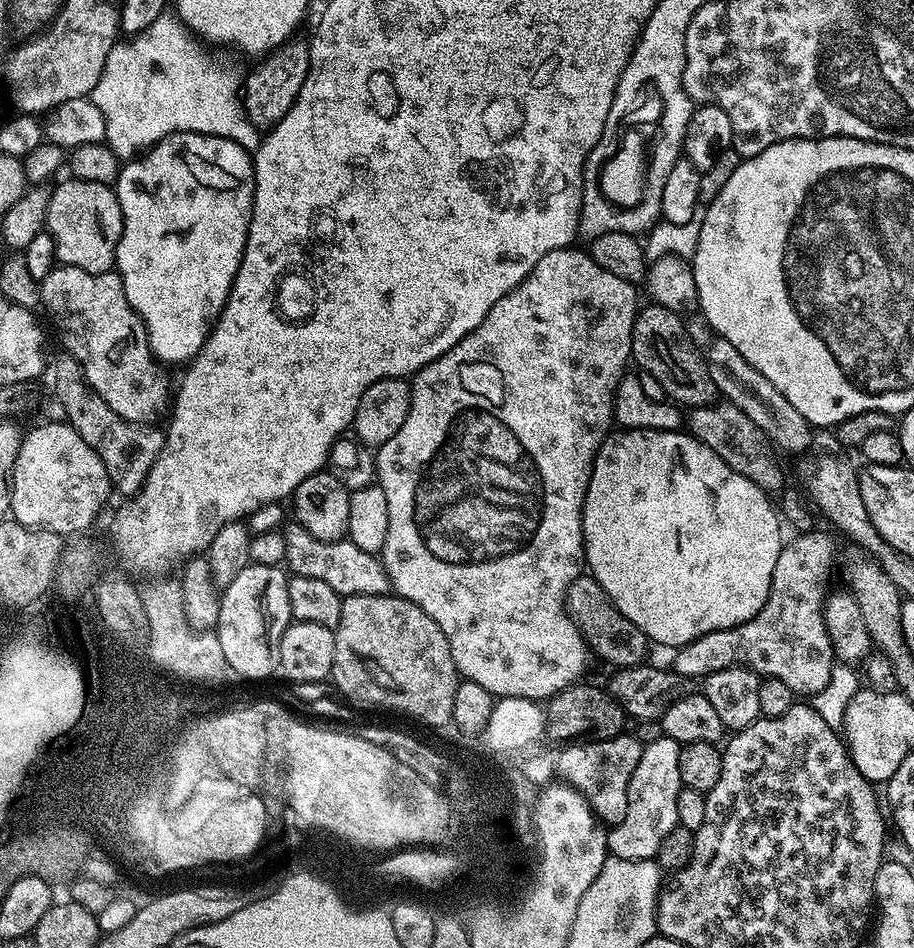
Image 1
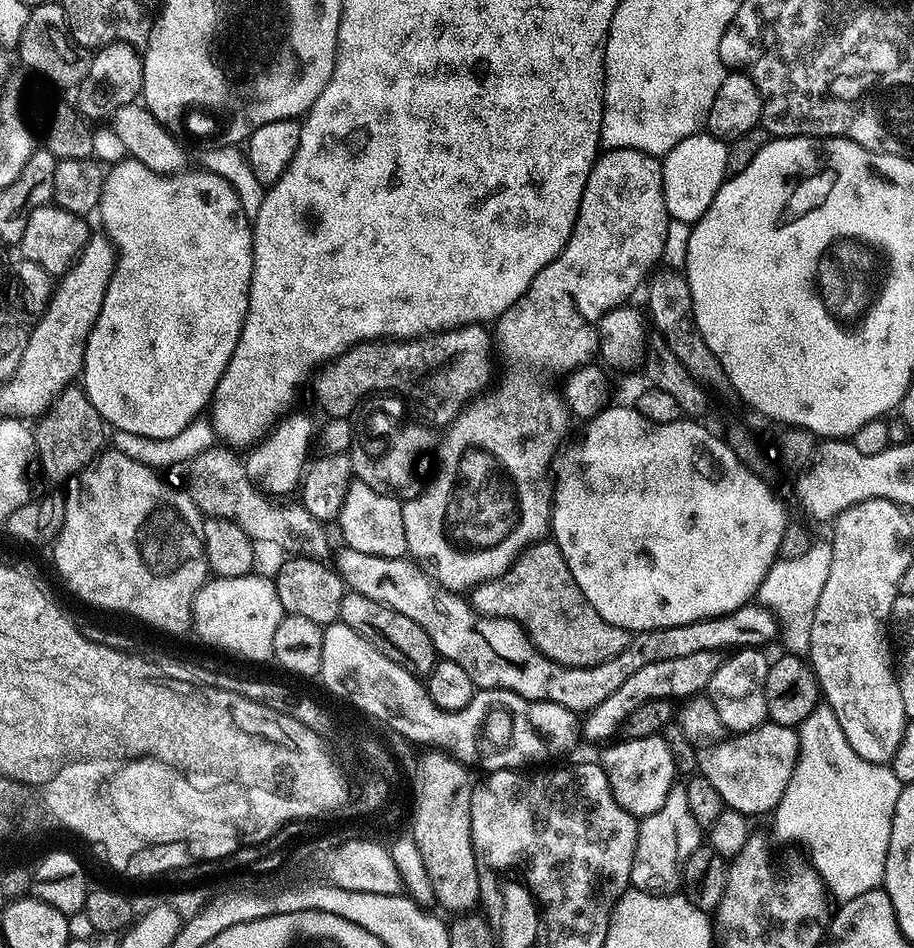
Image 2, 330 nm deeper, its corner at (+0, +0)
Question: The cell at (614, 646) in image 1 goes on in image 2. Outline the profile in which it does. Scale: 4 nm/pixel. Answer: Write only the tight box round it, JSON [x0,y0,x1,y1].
[470,538,633,668]

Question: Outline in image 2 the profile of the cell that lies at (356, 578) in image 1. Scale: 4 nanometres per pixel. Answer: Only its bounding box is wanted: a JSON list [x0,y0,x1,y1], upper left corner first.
[336,546,778,714]

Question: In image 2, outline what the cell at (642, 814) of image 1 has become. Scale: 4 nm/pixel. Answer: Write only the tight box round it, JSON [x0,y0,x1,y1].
[631,784,702,896]

